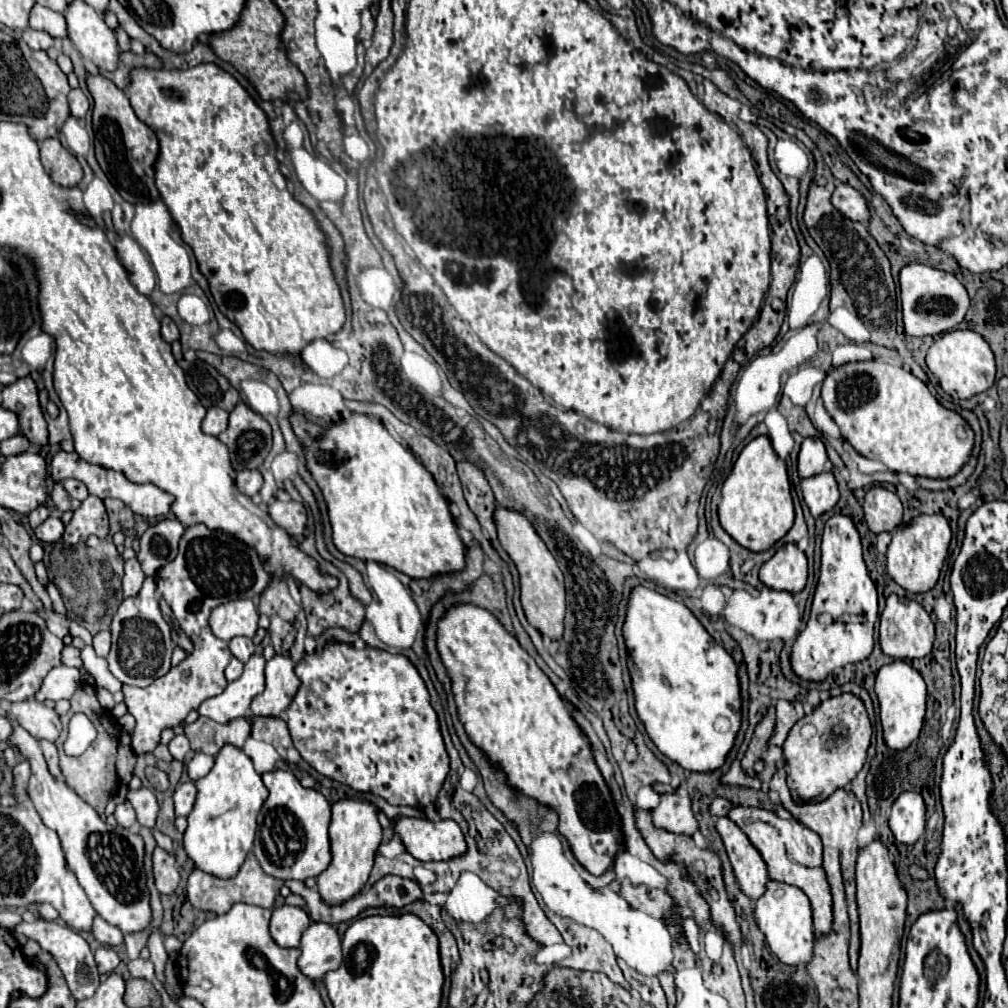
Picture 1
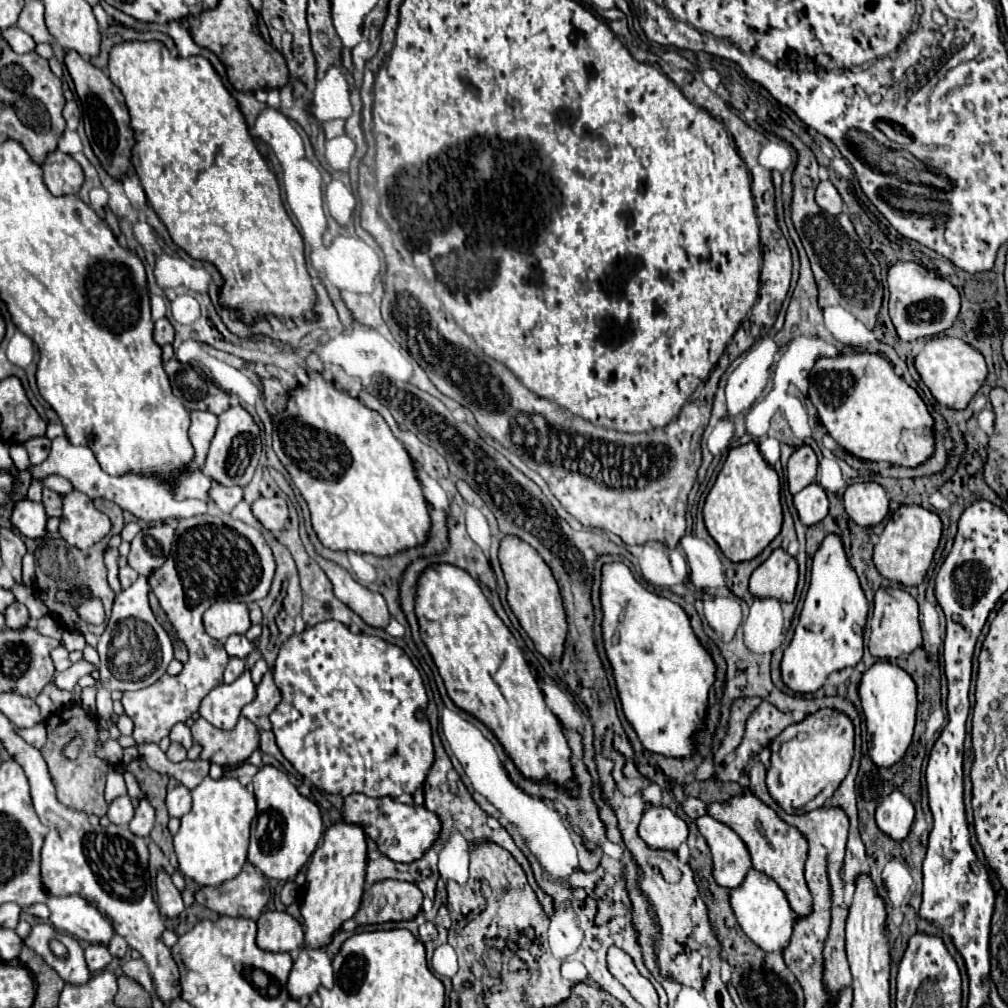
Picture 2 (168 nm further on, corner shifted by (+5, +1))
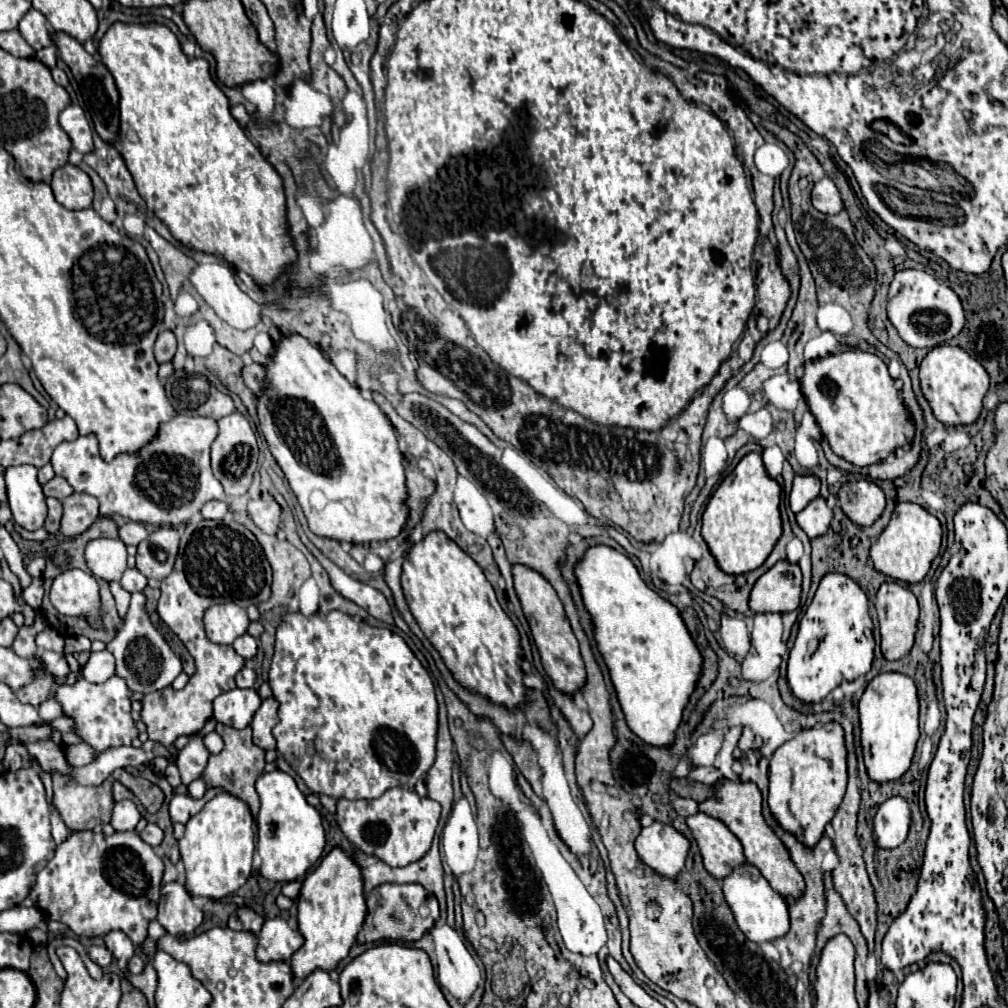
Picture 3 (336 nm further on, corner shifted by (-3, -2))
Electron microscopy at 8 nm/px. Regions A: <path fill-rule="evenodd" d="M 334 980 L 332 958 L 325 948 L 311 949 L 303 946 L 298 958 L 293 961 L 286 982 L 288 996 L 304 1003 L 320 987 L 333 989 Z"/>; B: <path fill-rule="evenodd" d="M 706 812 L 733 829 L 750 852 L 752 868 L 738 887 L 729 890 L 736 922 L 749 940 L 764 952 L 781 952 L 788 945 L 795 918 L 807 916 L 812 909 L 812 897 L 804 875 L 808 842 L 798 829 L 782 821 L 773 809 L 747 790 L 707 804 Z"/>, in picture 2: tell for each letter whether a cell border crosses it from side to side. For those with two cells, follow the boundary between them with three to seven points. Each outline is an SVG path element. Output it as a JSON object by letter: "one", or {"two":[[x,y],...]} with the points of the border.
{"A":"one","B":{"two":[[752,868],[764,872],[772,879],[785,894],[785,898],[796,916]]}}

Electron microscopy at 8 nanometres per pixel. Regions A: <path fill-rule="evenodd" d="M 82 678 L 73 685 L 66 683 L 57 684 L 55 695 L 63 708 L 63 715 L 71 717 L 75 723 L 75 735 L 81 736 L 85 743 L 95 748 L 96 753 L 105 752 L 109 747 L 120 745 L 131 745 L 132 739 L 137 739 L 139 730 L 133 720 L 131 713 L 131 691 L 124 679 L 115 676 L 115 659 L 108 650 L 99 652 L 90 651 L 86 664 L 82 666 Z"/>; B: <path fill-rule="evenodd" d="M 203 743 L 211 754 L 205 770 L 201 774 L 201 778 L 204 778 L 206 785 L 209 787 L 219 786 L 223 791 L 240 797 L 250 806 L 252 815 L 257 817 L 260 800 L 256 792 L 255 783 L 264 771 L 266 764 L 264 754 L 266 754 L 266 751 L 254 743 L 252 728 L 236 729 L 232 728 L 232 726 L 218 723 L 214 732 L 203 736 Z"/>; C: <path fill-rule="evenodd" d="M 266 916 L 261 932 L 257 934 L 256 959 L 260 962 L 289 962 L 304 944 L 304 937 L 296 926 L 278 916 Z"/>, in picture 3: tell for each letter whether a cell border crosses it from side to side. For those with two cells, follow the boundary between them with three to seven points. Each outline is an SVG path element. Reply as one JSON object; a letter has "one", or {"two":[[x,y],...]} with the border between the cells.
{"A":{"two":[[114,676],[112,675],[101,683],[91,683],[82,677]]},"B":{"two":[[215,730],[223,746],[217,753],[211,755]]},"C":"one"}

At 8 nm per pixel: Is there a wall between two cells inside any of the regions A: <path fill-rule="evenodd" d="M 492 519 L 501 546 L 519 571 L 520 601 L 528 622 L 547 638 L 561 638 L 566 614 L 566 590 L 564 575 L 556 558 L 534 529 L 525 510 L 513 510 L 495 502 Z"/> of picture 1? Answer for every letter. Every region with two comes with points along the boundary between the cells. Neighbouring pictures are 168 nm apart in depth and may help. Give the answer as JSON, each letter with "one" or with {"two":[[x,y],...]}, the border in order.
{"A":"one"}

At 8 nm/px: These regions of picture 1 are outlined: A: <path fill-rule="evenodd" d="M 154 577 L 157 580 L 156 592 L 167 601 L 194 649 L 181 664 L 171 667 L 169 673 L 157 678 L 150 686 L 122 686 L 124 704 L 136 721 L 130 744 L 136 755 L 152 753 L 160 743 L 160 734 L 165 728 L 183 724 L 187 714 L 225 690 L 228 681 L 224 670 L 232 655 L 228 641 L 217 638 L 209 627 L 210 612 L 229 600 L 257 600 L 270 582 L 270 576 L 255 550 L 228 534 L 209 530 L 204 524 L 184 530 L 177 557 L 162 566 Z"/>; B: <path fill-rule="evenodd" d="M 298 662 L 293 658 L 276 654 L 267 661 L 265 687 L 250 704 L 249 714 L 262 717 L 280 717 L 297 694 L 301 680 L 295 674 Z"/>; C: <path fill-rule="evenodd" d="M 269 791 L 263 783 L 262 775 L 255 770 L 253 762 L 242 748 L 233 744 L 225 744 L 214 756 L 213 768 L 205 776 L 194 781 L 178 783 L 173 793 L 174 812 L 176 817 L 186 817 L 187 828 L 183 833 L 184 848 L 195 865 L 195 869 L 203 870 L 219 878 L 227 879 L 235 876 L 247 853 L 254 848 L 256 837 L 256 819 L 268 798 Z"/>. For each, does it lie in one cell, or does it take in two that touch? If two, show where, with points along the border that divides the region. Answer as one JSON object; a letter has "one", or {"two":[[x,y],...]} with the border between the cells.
{"A":"one","B":"one","C":{"two":[[194,781],[196,796],[192,808],[186,816]]}}

